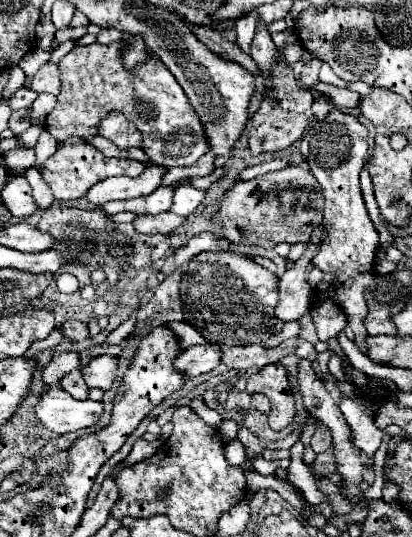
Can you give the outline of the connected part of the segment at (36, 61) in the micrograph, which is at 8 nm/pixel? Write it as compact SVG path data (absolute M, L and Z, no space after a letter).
M53 40L50 51L44 51L39 47L35 47L31 53L23 55L23 59L19 61L19 67L25 71L25 87L27 87L27 89L31 87L31 79L33 79L33 75L37 73L37 69L39 69L45 61L51 59L52 52L58 46L59 43L57 43L56 40Z

